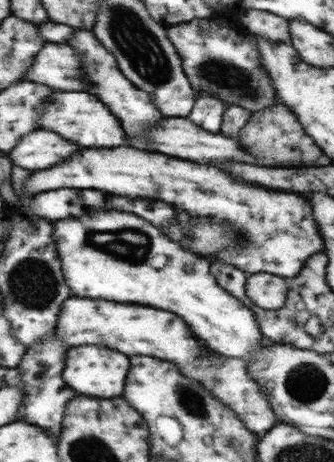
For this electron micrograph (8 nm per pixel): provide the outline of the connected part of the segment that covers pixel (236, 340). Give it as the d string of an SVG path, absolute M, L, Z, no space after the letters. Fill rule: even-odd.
M102 210L98 214L86 215L84 218L58 220L55 239L62 260L63 273L73 296L144 304L173 312L181 316L189 324L192 332L210 349L226 357L249 361L261 353L263 344L268 341L260 331L253 309L218 284L216 277L211 273L209 258L186 250L179 242L166 237L154 224L136 214L120 210ZM187 266L191 266L192 272L186 272Z

